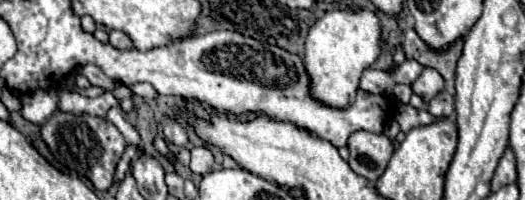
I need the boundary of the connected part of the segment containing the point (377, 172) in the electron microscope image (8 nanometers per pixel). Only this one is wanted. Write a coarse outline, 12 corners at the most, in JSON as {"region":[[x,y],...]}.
{"region":[[383,133],[349,137],[349,165],[375,183],[385,173],[393,141]]}

